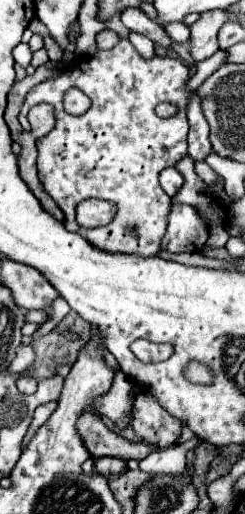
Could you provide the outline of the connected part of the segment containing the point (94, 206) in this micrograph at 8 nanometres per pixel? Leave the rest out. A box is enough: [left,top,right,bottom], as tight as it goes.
[76,199,118,229]

